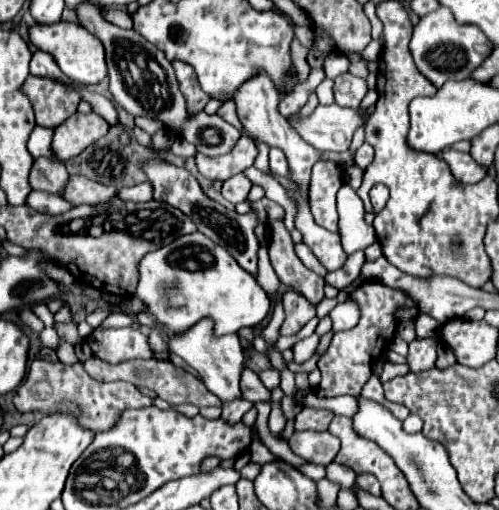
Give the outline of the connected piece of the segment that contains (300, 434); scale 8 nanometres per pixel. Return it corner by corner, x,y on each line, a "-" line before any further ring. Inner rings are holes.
294,421
286,423
286,427
280,431
280,437
286,439
290,449
308,463
328,465
334,461
340,449
338,437
334,437
330,431
296,431

